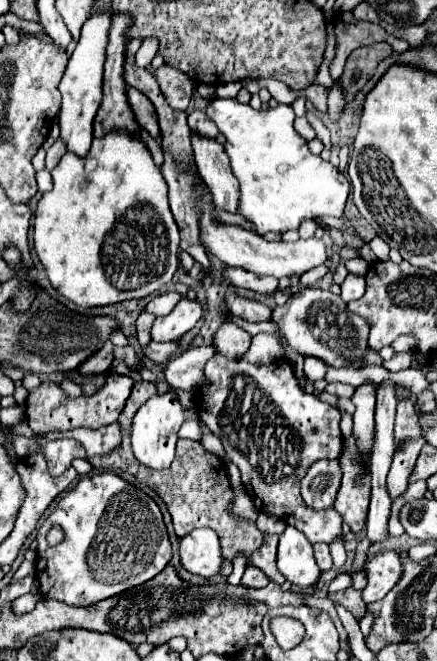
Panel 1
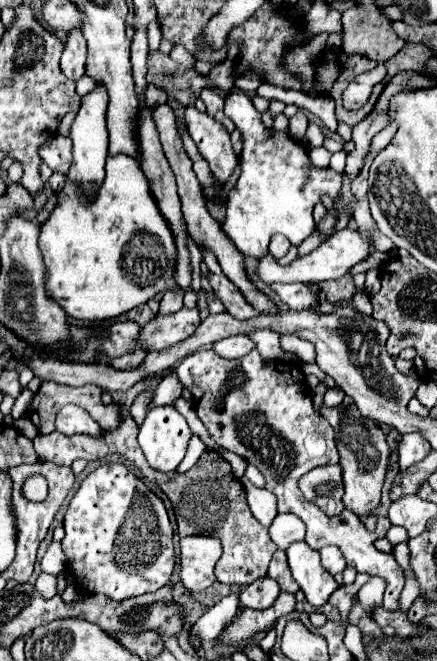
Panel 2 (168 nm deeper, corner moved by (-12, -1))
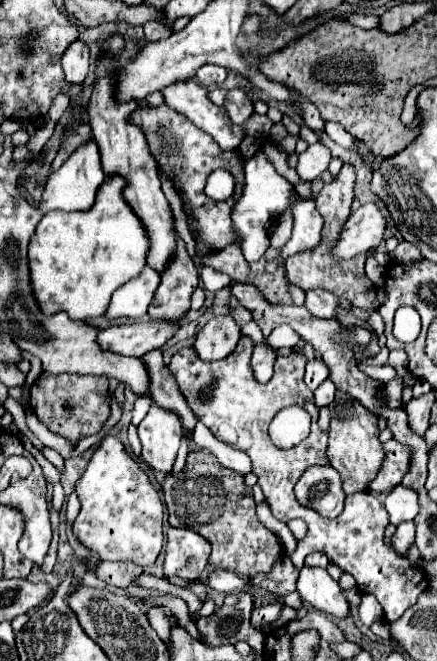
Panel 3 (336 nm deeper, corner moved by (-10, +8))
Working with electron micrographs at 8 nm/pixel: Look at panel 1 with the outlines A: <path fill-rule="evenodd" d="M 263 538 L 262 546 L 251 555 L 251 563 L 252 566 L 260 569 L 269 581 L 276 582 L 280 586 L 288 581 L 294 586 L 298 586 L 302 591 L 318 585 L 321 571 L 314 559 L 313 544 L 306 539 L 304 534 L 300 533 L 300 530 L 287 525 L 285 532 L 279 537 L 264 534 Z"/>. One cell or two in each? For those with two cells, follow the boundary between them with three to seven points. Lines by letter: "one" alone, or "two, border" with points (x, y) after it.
A: two, border (279, 537), (276, 546), (276, 567), (278, 572), (287, 580)

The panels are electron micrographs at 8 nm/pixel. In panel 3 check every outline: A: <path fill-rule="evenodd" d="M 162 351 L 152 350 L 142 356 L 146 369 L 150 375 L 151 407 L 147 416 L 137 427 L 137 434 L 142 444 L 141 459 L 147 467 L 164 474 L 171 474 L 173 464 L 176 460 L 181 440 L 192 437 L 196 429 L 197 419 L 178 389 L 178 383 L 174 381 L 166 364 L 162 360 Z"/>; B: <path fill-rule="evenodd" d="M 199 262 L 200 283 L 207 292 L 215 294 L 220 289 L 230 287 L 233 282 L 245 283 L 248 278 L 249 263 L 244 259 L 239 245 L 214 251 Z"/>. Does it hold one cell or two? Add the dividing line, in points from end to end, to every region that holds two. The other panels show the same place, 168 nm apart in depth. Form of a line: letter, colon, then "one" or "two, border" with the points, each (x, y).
A: two, border (152, 403), (172, 411), (179, 417), (181, 433), (184, 437)
B: two, border (201, 264), (211, 265), (224, 272), (232, 282)

